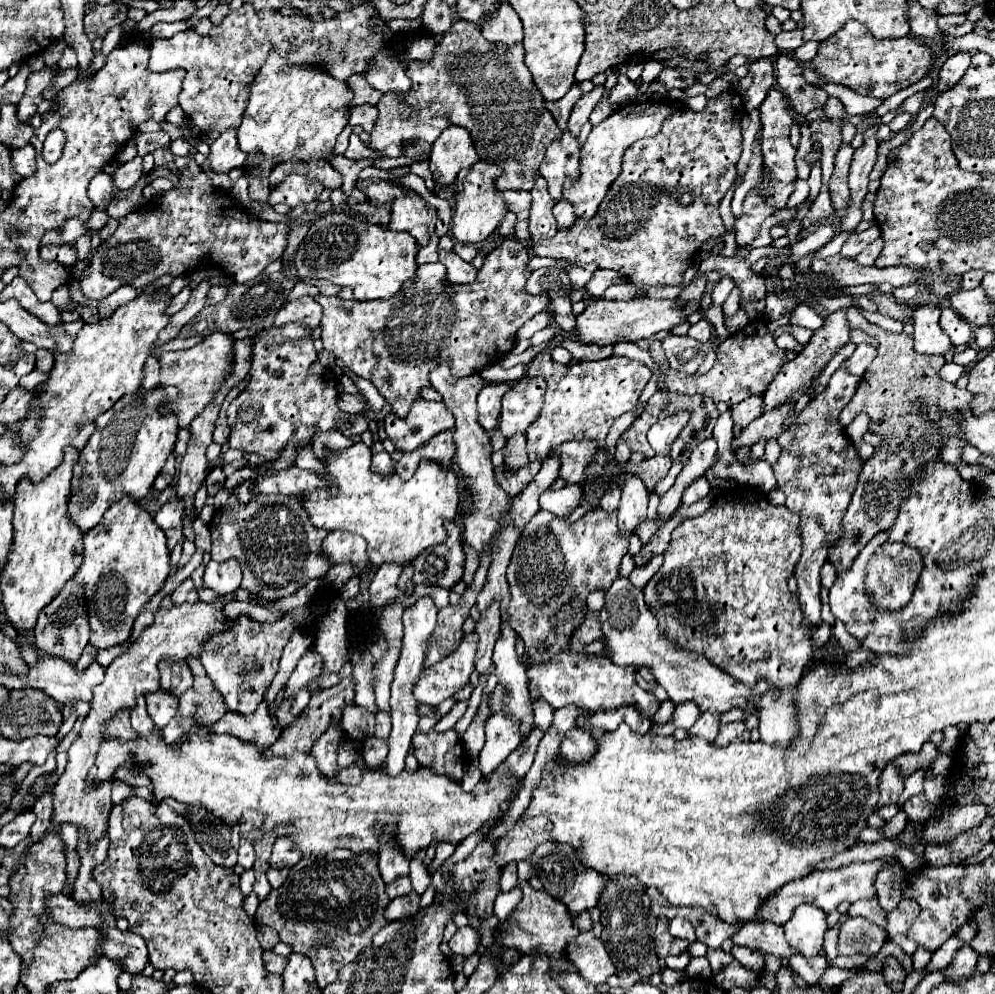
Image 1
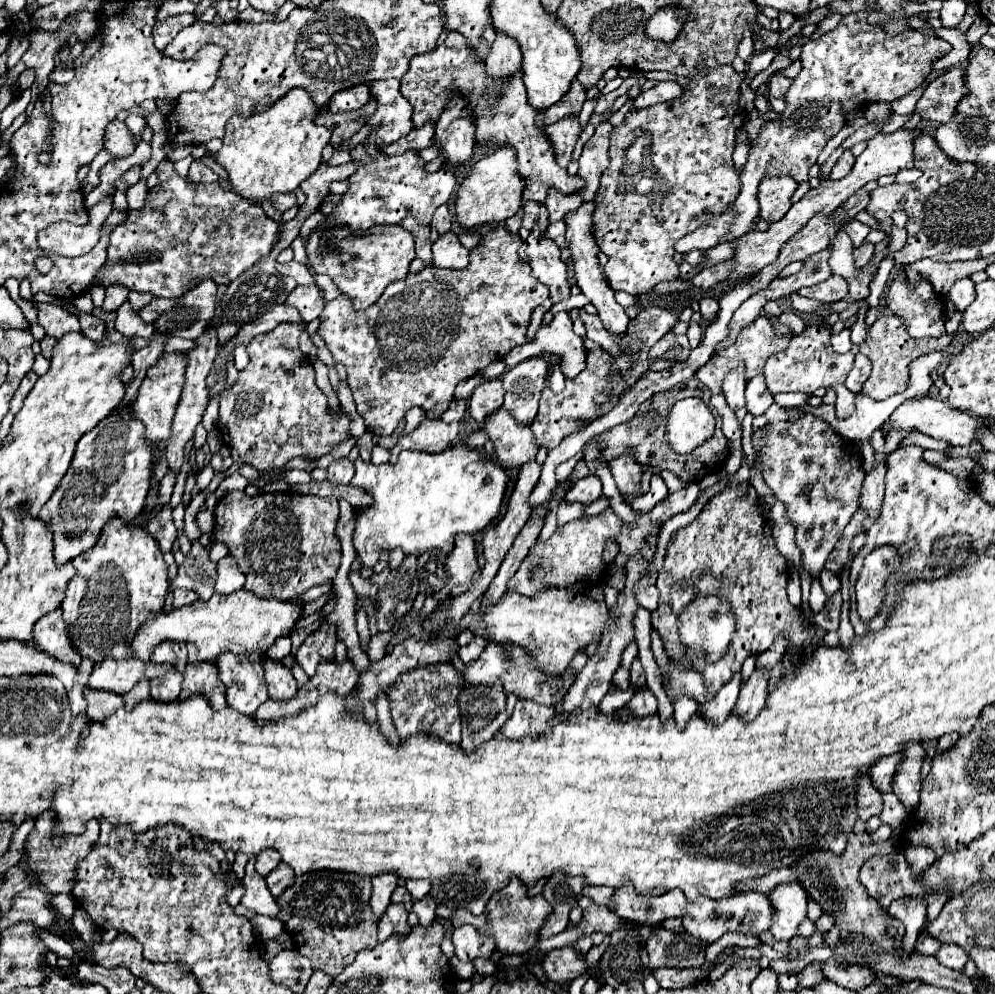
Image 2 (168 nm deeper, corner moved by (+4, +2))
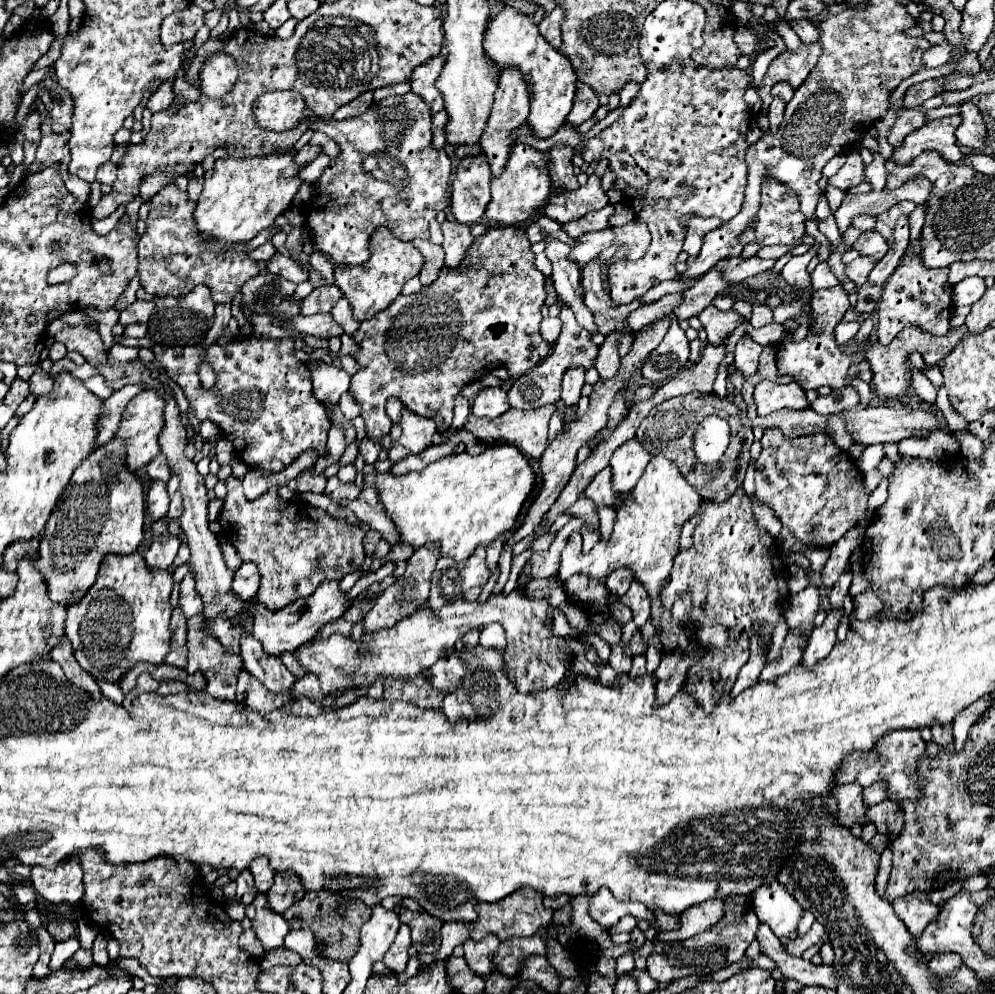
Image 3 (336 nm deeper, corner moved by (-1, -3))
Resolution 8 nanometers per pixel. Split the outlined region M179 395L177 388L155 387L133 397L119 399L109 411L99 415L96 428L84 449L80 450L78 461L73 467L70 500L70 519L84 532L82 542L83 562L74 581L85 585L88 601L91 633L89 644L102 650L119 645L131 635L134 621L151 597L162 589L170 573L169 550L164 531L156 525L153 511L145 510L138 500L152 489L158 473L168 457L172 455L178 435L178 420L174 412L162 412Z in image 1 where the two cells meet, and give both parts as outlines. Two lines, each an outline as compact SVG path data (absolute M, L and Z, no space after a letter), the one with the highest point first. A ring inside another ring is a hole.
M155 387L133 397L119 399L109 411L99 415L96 428L73 467L70 519L87 532L96 527L110 505L120 497L140 500L147 496L158 473L172 455L178 435L174 412L162 412L179 395L177 388Z
M131 496L120 497L119 501L110 505L96 527L84 532L82 542L83 562L74 581L85 585L85 597L88 601L89 624L91 633L89 644L102 650L119 645L131 635L134 621L144 605L151 597L162 589L170 573L169 550L167 549L164 531L156 525L153 511L145 510L138 500Z

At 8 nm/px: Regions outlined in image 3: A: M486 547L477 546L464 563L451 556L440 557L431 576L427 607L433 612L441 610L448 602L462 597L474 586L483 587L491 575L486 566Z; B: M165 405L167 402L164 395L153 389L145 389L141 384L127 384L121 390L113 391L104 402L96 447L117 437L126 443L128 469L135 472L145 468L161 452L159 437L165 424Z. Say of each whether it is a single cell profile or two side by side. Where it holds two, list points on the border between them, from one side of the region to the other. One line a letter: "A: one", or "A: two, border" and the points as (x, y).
A: one
B: two, border (144, 388), (121, 412), (115, 436)

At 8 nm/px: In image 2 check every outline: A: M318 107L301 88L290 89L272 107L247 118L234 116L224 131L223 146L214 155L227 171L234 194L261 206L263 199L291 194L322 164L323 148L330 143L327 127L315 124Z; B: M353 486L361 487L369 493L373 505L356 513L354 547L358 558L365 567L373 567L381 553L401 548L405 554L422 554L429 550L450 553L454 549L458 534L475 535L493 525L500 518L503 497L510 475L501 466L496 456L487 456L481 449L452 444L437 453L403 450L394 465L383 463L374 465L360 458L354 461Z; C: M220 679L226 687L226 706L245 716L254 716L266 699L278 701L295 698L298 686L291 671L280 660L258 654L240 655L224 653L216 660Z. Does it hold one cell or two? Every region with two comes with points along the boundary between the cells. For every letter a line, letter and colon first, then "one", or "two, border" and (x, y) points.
A: one
B: one
C: two, border (264, 656), (261, 661), (268, 697)

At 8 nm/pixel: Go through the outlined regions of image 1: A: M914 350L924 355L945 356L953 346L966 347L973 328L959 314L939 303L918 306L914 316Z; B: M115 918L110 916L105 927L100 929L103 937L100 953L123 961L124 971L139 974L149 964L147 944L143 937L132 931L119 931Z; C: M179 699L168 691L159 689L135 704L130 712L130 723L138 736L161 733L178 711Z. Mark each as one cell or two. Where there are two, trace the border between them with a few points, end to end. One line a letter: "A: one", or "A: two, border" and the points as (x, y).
A: two, border (942, 307), (939, 316), (939, 326), (954, 345)
B: one
C: two, border (144, 698), (148, 716), (161, 730)

